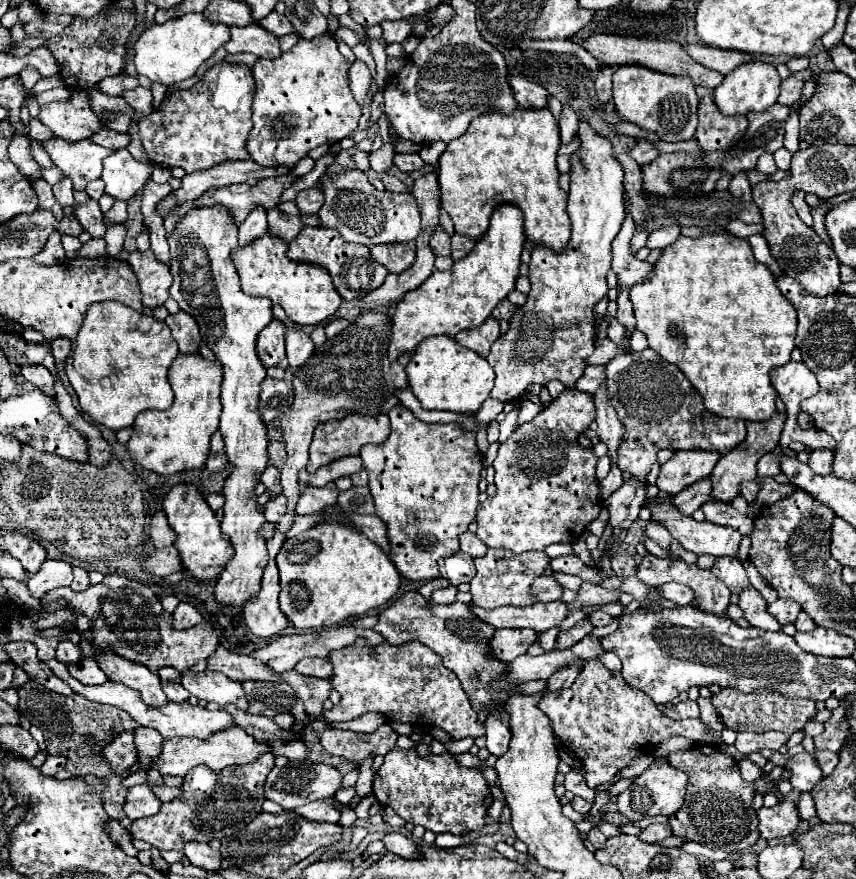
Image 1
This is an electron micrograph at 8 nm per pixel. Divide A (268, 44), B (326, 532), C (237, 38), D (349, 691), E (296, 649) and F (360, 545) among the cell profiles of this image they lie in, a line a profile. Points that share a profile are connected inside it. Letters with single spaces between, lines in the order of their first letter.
A C
B F
D
E

